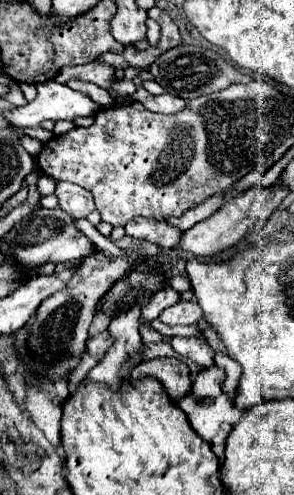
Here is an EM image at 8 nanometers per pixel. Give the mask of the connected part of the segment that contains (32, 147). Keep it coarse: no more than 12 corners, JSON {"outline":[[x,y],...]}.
{"outline":[[19,135],[23,149],[29,155],[37,155],[42,143],[29,136]]}

